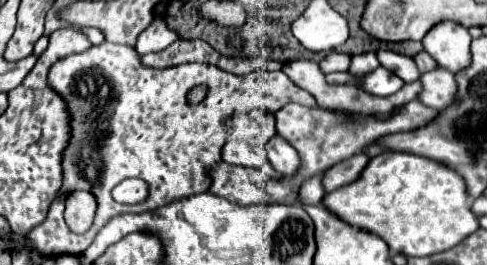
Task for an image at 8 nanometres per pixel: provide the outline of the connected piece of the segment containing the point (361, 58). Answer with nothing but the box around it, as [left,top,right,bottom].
[351,54,375,76]

